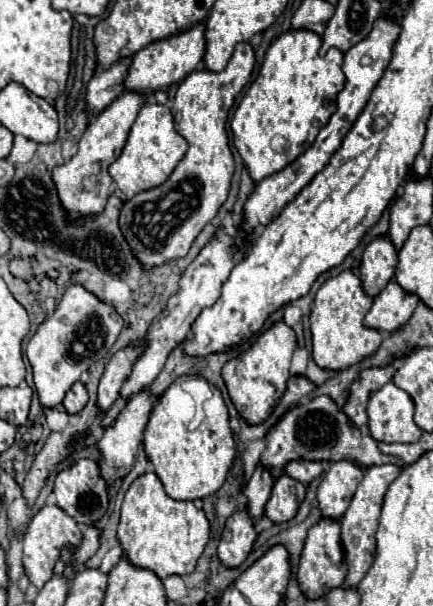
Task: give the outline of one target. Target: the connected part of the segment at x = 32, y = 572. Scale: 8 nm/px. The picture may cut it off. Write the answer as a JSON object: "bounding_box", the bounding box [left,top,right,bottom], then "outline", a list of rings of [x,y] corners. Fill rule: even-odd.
{"bounding_box":[22,505,82,589],"outline":[[[44,505],[36,515],[34,519],[30,521],[26,533],[24,533],[24,555],[22,555],[22,563],[24,563],[24,569],[26,569],[26,575],[28,579],[38,587],[42,589],[46,581],[50,581],[54,577],[54,565],[60,561],[62,557],[62,549],[68,547],[68,549],[78,549],[80,543],[82,543],[82,531],[78,529],[78,525],[74,523],[74,519],[70,515],[66,515],[60,507],[56,505]]]}

